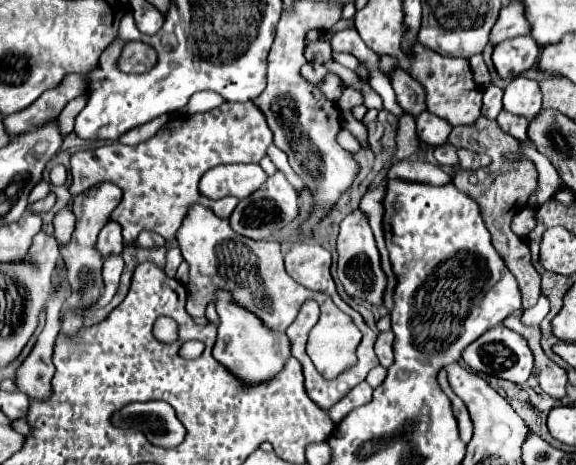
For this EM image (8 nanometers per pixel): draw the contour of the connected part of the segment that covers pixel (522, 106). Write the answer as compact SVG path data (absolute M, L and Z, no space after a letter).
M515 77L503 95L505 111L525 117L531 121L541 111L541 89L539 83L527 77Z

